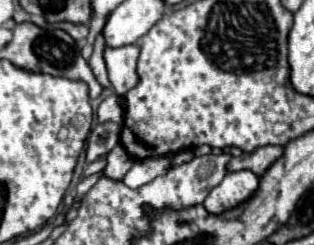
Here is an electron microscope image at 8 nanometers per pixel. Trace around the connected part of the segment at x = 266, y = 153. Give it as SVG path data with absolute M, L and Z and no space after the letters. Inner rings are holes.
M266 145L266 147L258 147L252 153L242 153L240 157L232 157L226 165L228 171L242 171L248 169L254 175L262 177L268 167L278 161L284 155L284 147L274 147L274 145Z

